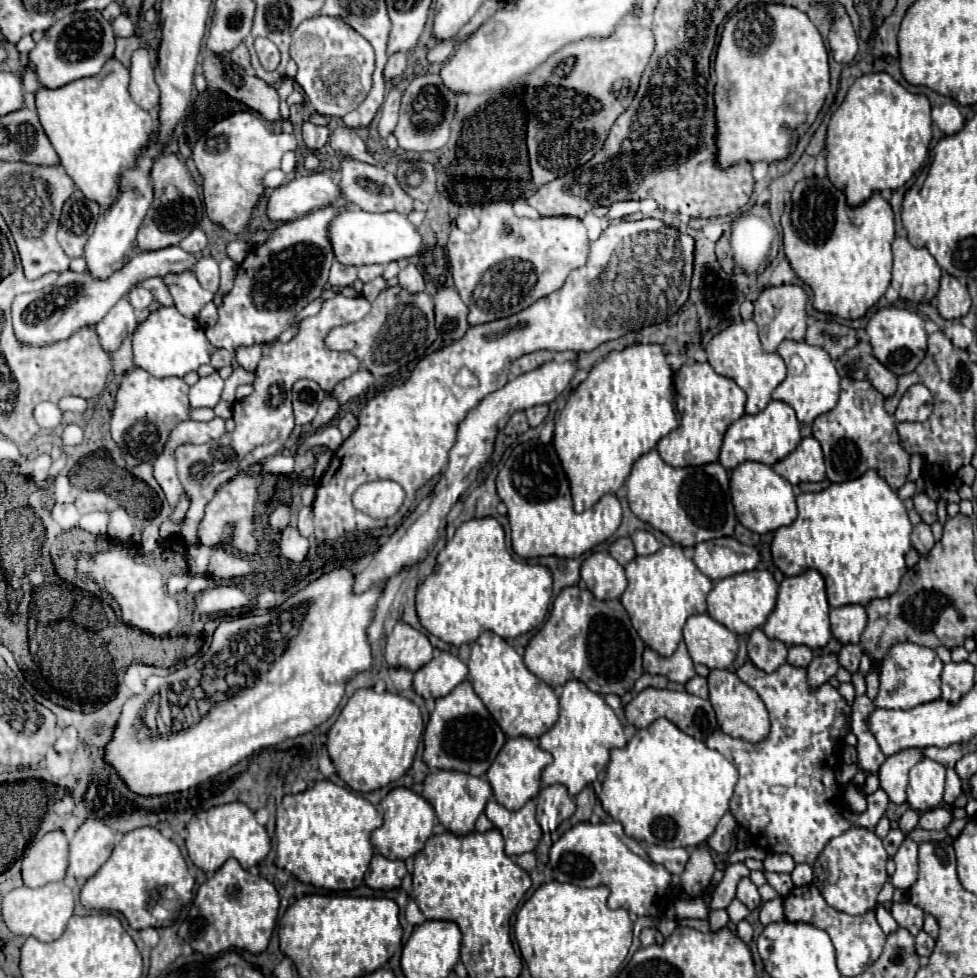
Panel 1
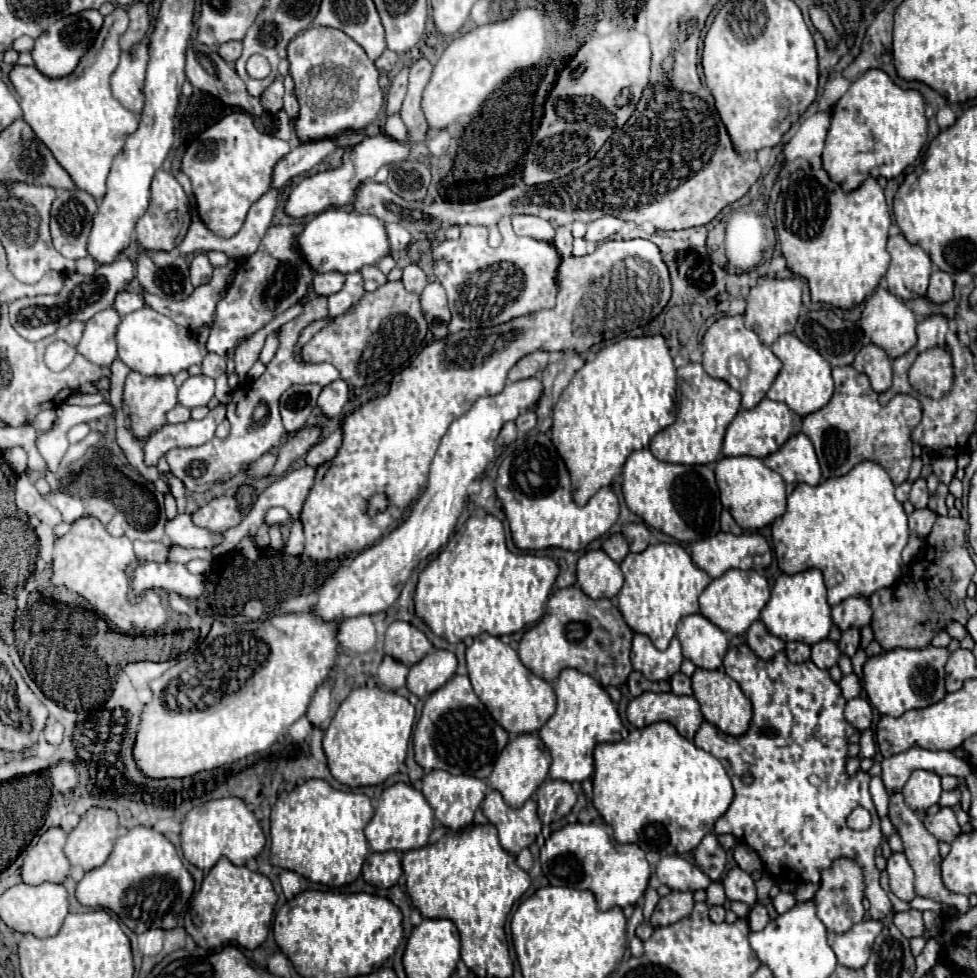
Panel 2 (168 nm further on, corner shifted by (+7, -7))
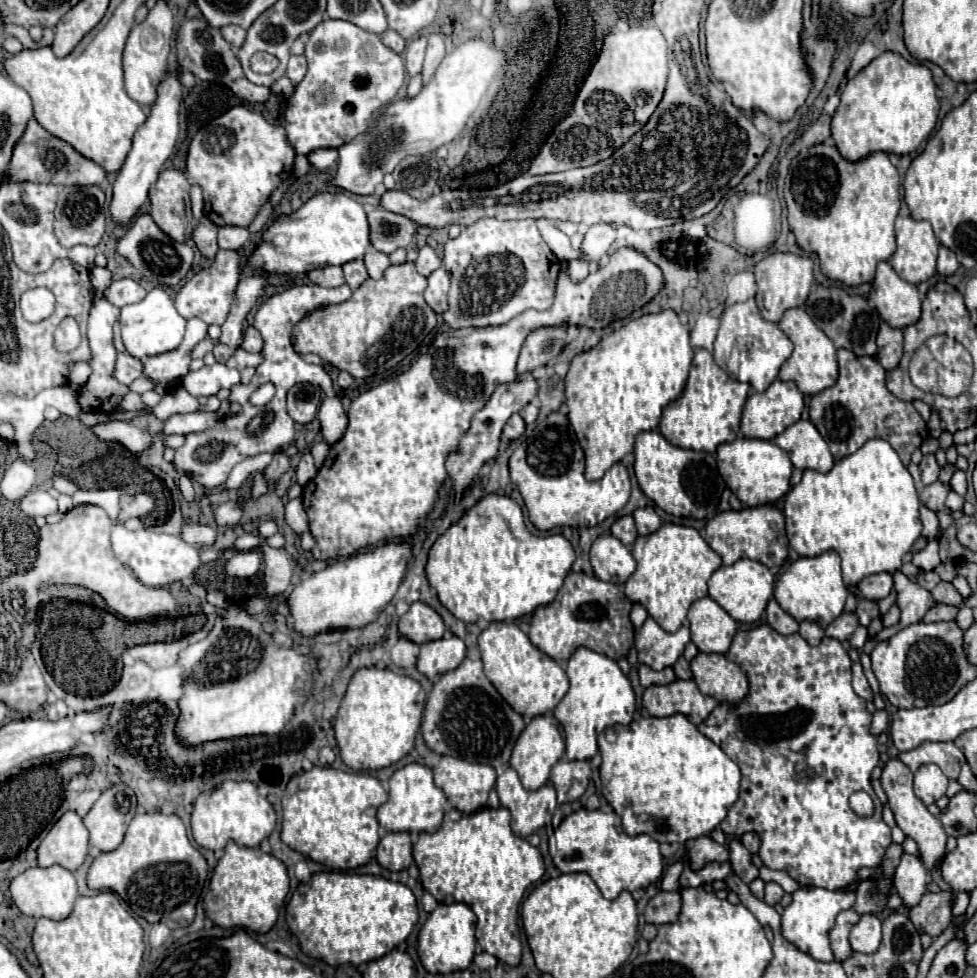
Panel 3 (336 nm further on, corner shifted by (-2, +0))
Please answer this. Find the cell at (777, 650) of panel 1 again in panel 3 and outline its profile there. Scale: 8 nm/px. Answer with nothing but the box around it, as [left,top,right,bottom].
[767,599,799,635]

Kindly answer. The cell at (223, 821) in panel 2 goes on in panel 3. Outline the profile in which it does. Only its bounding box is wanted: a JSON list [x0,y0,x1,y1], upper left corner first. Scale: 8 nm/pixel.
[191,781,275,851]

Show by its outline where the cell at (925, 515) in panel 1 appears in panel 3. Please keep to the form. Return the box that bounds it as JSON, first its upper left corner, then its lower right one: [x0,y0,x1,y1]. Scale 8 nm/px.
[919,455,939,485]

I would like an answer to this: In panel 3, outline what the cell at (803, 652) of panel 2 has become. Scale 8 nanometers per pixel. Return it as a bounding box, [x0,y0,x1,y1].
[799,621,823,645]

